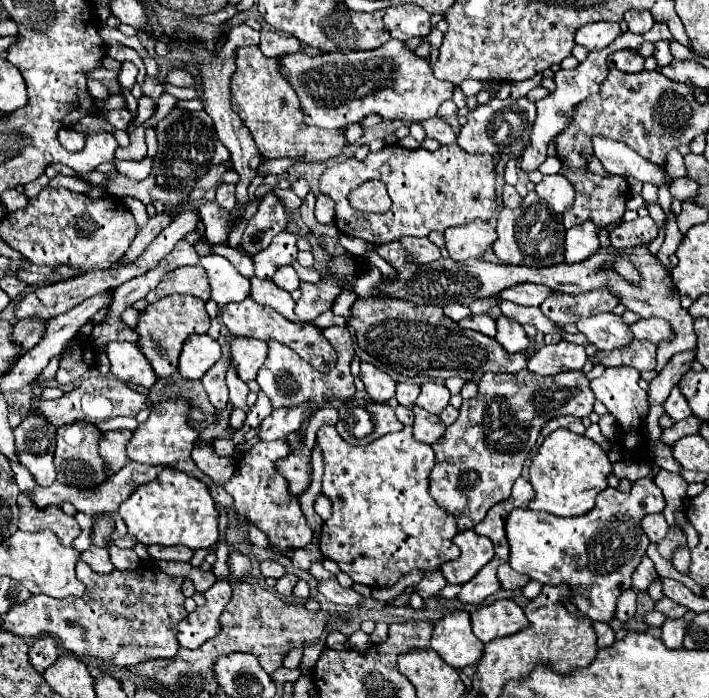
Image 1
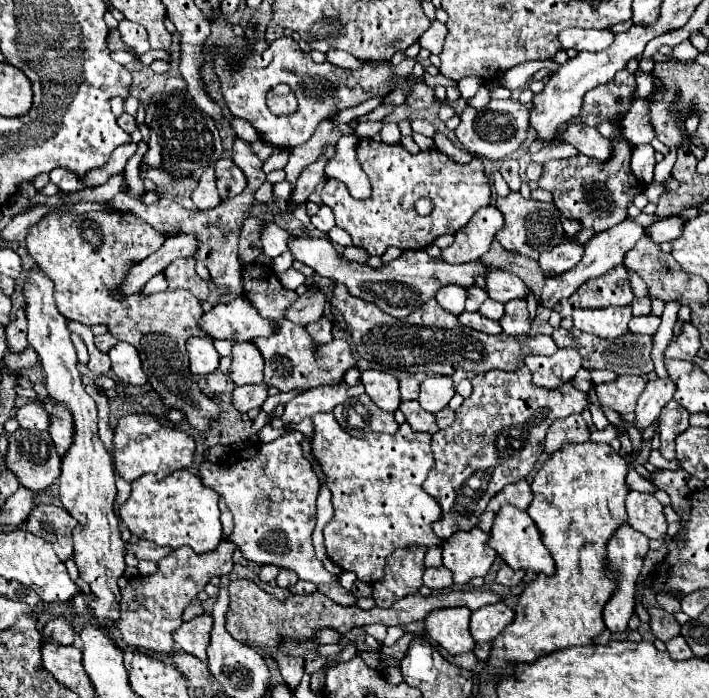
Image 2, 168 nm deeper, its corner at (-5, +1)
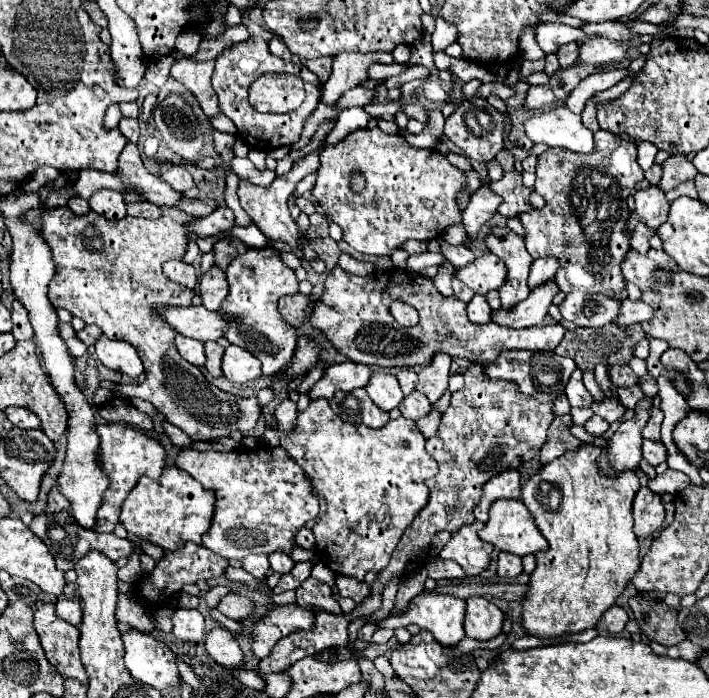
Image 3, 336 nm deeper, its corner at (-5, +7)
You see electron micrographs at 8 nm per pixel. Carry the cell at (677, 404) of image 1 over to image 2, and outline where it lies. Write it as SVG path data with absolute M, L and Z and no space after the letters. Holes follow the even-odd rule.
M670 400L658 422L660 422L660 454L666 458L666 460L672 460L674 458L674 438L688 428L688 416L686 410L676 402L676 400Z

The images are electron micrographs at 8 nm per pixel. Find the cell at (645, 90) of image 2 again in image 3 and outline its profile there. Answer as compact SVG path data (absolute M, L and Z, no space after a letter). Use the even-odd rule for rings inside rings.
M606 130L596 132L594 140L596 148L586 156L560 147L548 148L538 156L534 188L546 200L546 206L520 216L526 230L524 242L532 258L560 256L556 284L564 294L572 290L602 292L604 296L626 300L626 280L620 270L630 250L630 238L622 232L630 214L626 198L644 180L644 172L636 162L634 142Z

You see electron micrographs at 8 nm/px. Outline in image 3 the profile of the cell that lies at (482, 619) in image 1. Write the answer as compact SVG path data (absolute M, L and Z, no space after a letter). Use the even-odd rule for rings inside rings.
M474 596L466 602L464 630L474 640L492 640L502 632L504 612L486 598Z

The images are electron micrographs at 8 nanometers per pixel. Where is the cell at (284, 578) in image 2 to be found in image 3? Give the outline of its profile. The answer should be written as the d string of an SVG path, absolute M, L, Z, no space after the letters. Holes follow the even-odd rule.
M274 552L268 556L270 558L270 566L274 572L278 574L288 574L292 568L294 568L294 560L282 552Z

